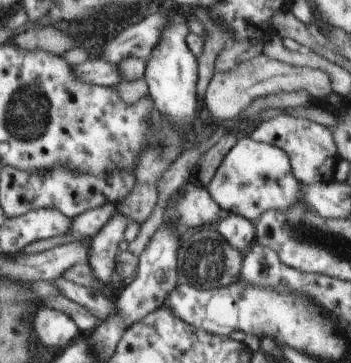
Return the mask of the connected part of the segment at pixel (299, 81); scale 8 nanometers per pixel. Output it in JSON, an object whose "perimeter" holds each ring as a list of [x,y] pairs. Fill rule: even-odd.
{"perimeter":[[[262,53],[255,58],[240,61],[235,68],[224,73],[213,73],[210,78],[205,93],[203,94],[202,104],[212,117],[222,124],[225,120],[235,117],[242,112],[252,100],[266,95],[276,94],[284,91],[305,90],[312,98],[324,98],[330,94],[330,80],[325,72],[309,67],[293,67],[289,64],[269,59]]]}

